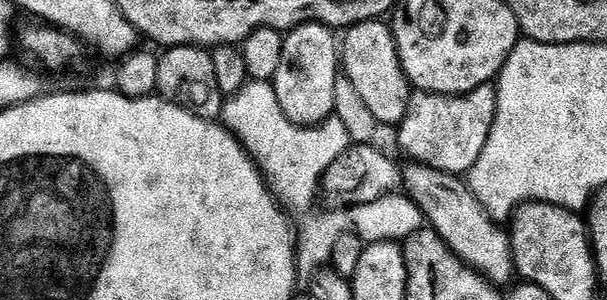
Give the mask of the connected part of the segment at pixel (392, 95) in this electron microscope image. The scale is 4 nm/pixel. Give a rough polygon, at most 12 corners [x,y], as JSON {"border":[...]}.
{"border":[[359,22],[339,44],[344,79],[378,125],[400,125],[411,85],[392,27]]}

